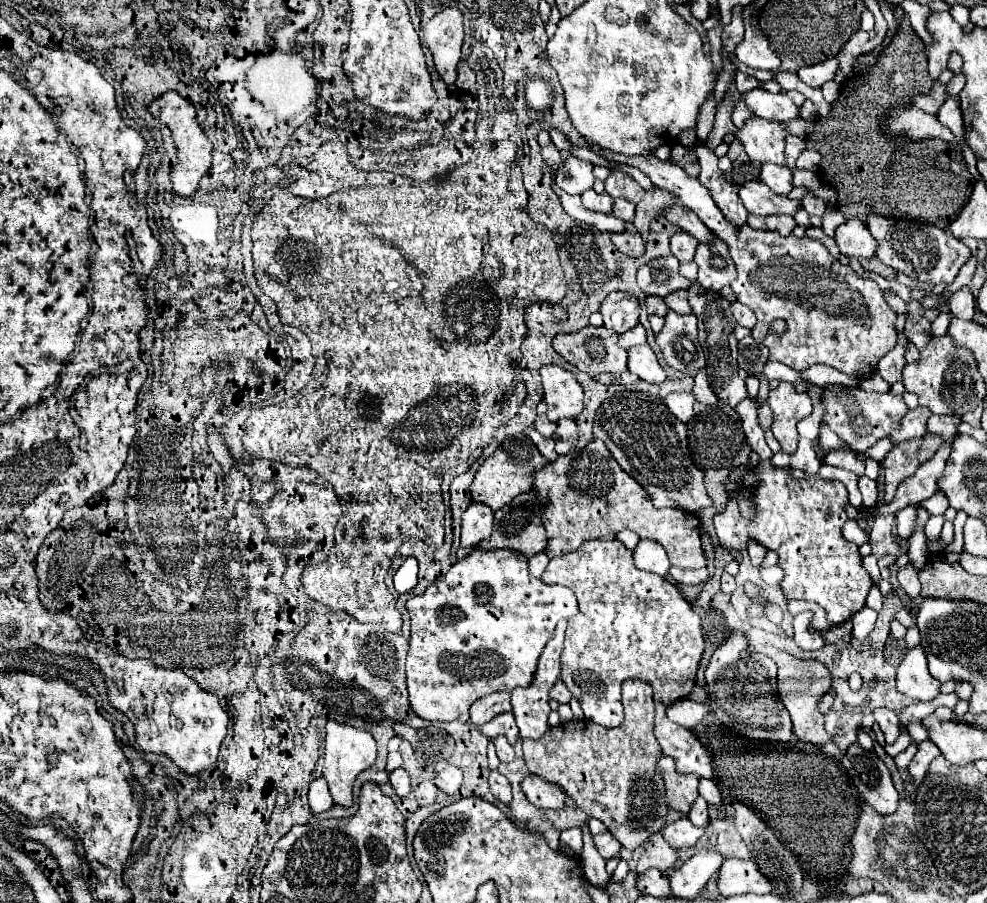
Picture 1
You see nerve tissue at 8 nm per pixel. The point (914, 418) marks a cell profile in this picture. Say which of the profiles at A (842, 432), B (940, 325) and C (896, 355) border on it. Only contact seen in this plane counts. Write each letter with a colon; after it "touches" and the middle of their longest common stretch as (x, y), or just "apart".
A: touches (899, 424)
B: apart
C: apart

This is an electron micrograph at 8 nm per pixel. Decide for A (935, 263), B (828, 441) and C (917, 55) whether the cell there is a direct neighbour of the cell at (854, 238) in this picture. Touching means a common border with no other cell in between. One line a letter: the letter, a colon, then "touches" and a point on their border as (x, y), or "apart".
A: touches (872, 236)
B: apart
C: touches (856, 217)

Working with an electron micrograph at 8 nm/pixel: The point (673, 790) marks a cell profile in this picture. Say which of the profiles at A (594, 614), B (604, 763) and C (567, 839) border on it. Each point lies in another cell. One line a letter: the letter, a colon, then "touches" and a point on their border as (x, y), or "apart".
A: touches (678, 771)
B: touches (663, 793)
C: apart

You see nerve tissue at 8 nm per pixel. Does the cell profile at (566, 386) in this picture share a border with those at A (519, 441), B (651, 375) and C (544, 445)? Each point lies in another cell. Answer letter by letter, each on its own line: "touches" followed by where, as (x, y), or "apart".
A: apart
B: apart
C: apart

